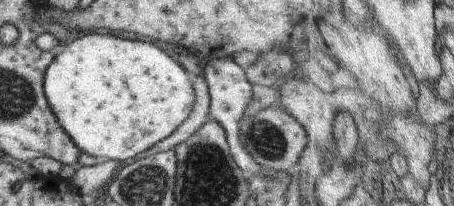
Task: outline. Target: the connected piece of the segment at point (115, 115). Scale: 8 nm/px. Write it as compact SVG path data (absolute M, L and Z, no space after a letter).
M87 33L86 36L72 40L69 44L64 44L62 52L56 55L52 62L45 68L43 74L43 93L48 101L48 106L58 123L58 126L66 133L66 136L78 147L79 152L90 154L94 158L106 158L106 161L128 160L144 150L154 146L166 136L170 136L178 128L178 125L186 118L190 107L193 105L194 93L191 86L191 74L185 71L179 64L174 62L169 54L160 48L140 40L129 40L109 33Z

